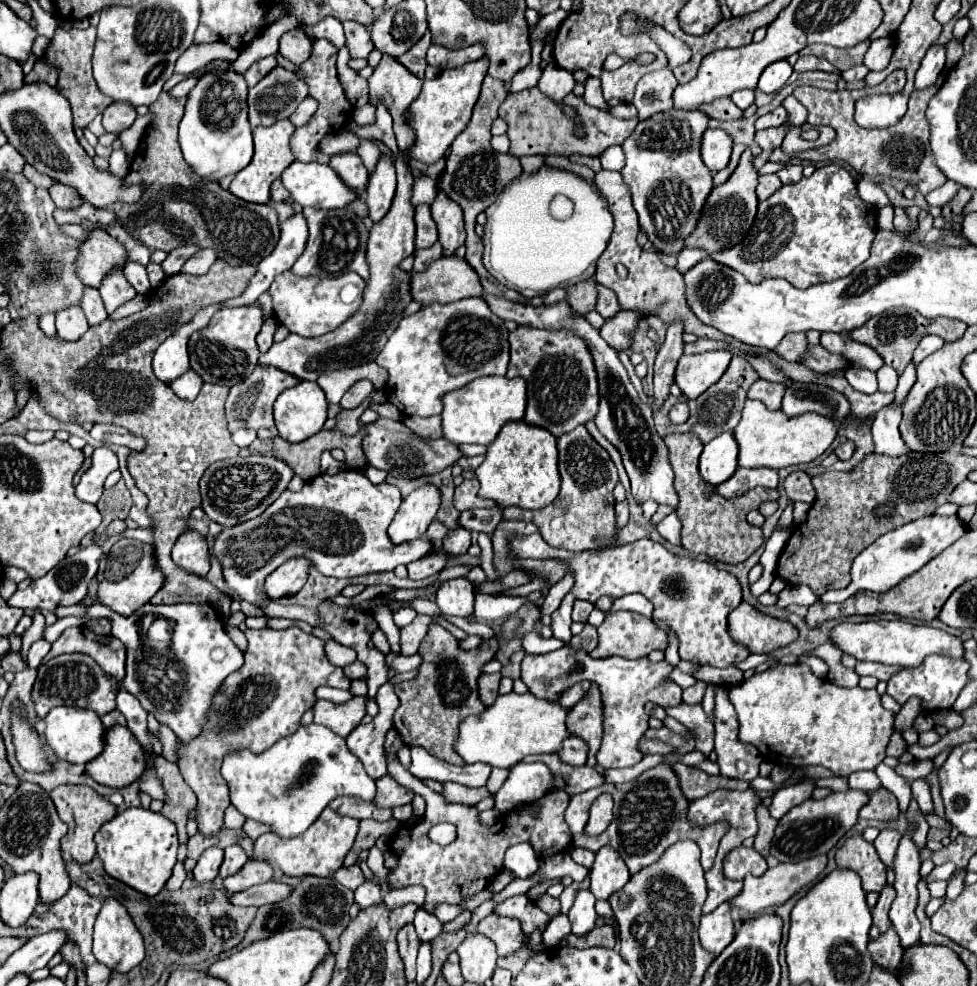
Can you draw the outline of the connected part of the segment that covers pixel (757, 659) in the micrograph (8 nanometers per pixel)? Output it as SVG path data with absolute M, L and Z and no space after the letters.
M750 654L744 662L740 662L740 664L736 664L740 670L752 670L752 668L756 668L756 666L760 666L760 664L764 664L764 662L772 662L774 658L772 656L758 656L758 654Z

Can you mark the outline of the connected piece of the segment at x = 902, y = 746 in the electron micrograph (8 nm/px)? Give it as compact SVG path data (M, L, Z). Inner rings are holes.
M894 732L894 734L892 734L892 740L890 740L888 748L886 748L886 754L888 754L888 756L894 756L894 758L900 758L900 756L906 752L906 748L908 748L908 744L904 742L902 734L900 734L900 732Z

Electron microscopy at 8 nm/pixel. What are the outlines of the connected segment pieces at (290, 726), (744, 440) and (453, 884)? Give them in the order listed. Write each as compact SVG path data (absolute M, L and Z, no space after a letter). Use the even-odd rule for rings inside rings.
M246 628L244 634L248 638L246 662L222 682L220 694L216 690L200 736L186 744L176 742L178 768L198 798L198 832L204 836L214 836L222 830L224 810L230 806L228 786L220 774L222 758L236 750L264 752L276 740L294 734L300 728L302 714L314 706L316 688L350 688L350 678L344 676L342 668L328 662L320 638L300 628Z
M746 400L742 420L732 430L738 442L738 466L740 468L772 468L780 470L792 464L806 464L818 458L836 438L836 424L820 414L802 414L796 418L784 416L784 412L770 412L760 400Z
M390 730L388 736L386 736L388 774L394 776L404 788L414 790L416 794L420 794L426 800L426 814L424 814L424 820L420 824L412 826L412 828L402 826L400 834L396 834L390 840L390 848L398 856L398 866L392 870L388 880L390 880L392 888L404 888L404 886L410 886L410 884L424 886L426 888L424 908L428 912L432 912L434 906L440 904L440 902L458 904L462 898L468 898L468 896L480 892L482 888L486 888L486 882L502 870L504 852L512 844L518 844L522 840L530 840L540 858L552 856L556 852L564 852L568 848L572 836L570 836L570 828L564 822L564 810L568 806L570 796L564 790L554 788L552 792L548 792L548 796L538 800L542 810L536 818L528 816L526 812L518 814L518 810L514 810L514 812L510 810L508 814L498 816L496 824L482 826L478 822L476 808L462 806L462 804L448 804L440 794L432 792L430 788L420 784L420 780L412 778L410 772L398 760L394 760L396 754L390 752L390 744L392 744L394 738L396 738L396 734ZM438 822L452 822L458 828L458 838L452 844L438 846L428 838L428 830Z

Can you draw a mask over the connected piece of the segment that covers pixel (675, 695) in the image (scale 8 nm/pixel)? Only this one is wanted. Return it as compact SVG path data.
M564 646L548 654L536 654L536 656L528 654L522 660L520 678L526 682L526 686L534 696L548 700L558 700L558 694L564 692L564 688L570 688L580 680L596 682L604 696L604 712L606 712L604 738L598 752L598 764L602 768L630 768L644 758L644 754L640 754L638 750L638 742L642 734L648 730L648 714L644 710L646 702L650 700L658 702L662 708L670 708L682 702L682 688L668 678L672 670L674 666L668 664L666 660L662 662L650 662L648 658L626 660L620 656L592 658L584 650L572 650L570 646Z

